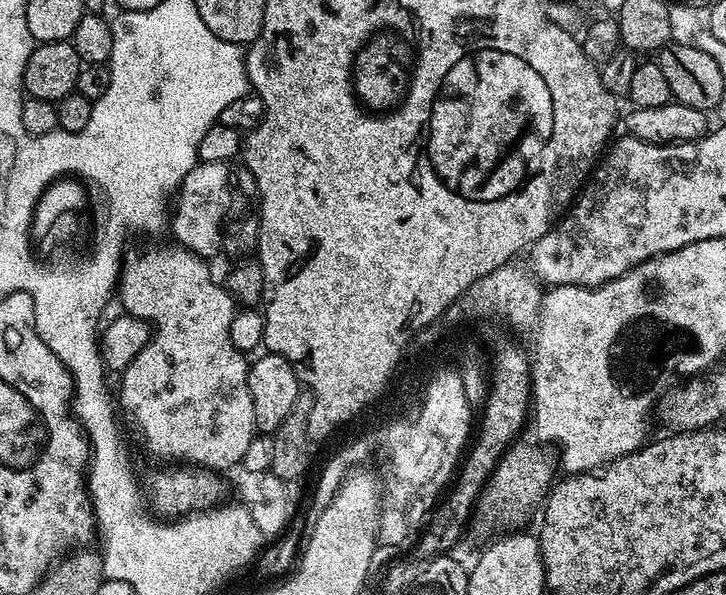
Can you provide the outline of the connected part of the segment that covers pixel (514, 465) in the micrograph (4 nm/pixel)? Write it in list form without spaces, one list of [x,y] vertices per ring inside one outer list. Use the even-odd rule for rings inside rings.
[[[517,442],[509,448],[508,452],[498,462],[498,466],[494,470],[494,474],[488,480],[488,484],[484,487],[484,493],[476,502],[474,509],[474,528],[481,532],[482,535],[491,537],[493,534],[504,534],[509,530],[519,529],[532,516],[532,511],[539,509],[545,503],[546,497],[553,487],[552,480],[552,464],[554,468],[554,456],[552,456],[547,447],[541,446],[539,443],[523,444]]]

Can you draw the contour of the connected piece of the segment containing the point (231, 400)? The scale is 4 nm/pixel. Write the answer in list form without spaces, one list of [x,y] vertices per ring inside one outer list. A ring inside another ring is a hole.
[[[175,242],[169,244],[160,244],[157,248],[148,248],[145,252],[140,252],[137,256],[129,255],[123,261],[124,269],[120,272],[120,304],[125,313],[129,316],[136,316],[139,320],[156,323],[151,329],[148,341],[143,350],[134,357],[124,371],[119,373],[120,396],[118,392],[118,408],[126,419],[132,423],[132,428],[140,432],[144,439],[144,448],[152,456],[161,456],[161,461],[168,462],[187,462],[192,466],[201,468],[210,468],[213,470],[225,470],[241,463],[243,455],[246,454],[246,448],[249,446],[252,438],[257,435],[256,423],[254,422],[254,402],[250,402],[250,386],[248,385],[249,361],[245,353],[239,352],[230,342],[230,322],[236,317],[238,311],[237,301],[231,292],[223,283],[220,284],[212,277],[212,272],[207,268],[205,261],[201,257],[189,252],[186,248],[181,248]]]

